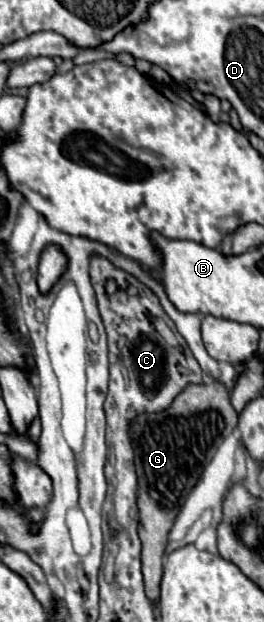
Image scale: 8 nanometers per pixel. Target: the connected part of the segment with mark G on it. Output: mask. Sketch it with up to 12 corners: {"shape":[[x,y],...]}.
{"shape":[[221,383],[131,421],[145,591],[167,533],[237,425]]}

